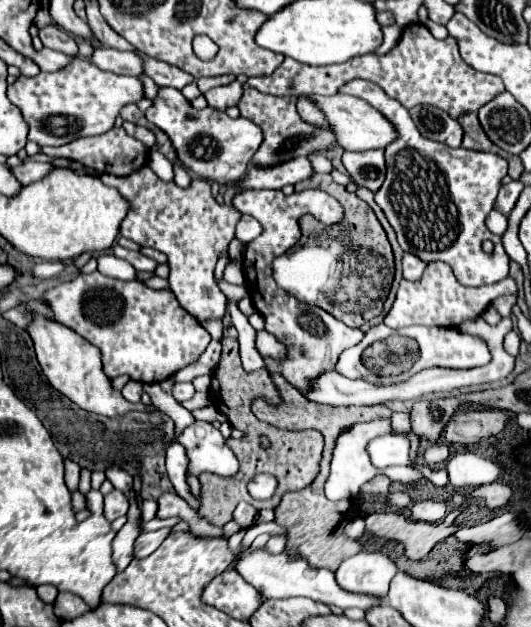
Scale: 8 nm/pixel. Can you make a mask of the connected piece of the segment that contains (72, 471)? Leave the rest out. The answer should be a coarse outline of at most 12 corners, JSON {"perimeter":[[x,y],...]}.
{"perimeter":[[66,460],[66,484],[74,492],[80,480],[80,466]]}

